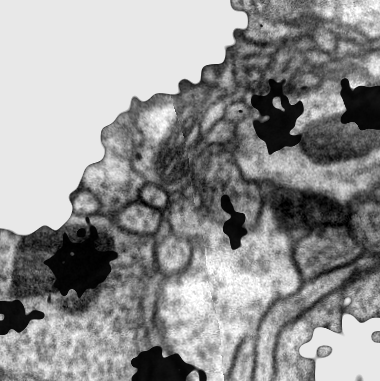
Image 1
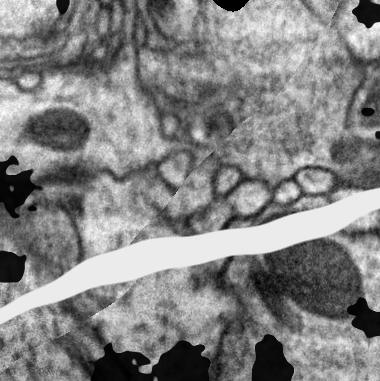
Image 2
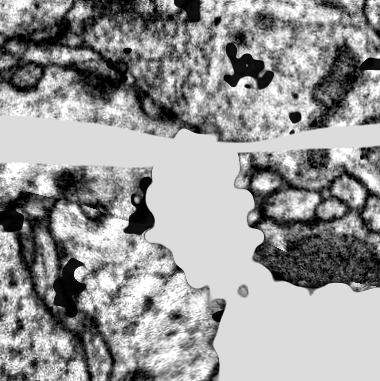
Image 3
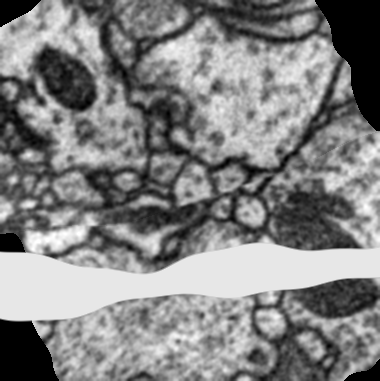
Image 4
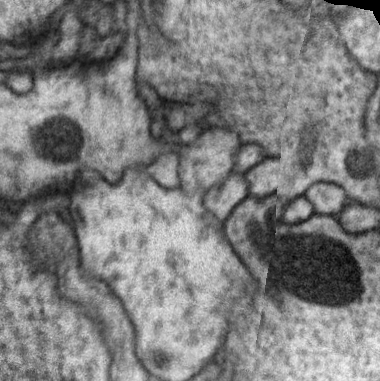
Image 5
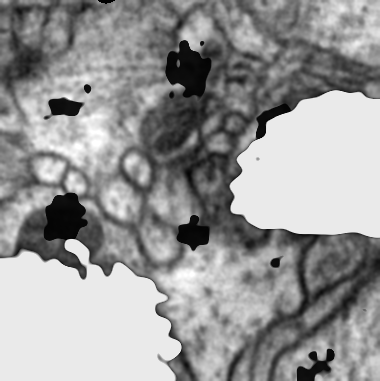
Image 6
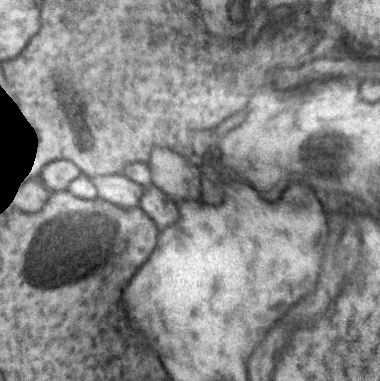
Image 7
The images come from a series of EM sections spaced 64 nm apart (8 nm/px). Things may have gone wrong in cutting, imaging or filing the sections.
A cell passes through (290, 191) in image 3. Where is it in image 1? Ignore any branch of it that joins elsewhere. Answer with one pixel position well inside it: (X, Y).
(138, 217)

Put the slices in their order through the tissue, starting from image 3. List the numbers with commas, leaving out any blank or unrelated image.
3, 7, 5, 2, 4, 6, 1

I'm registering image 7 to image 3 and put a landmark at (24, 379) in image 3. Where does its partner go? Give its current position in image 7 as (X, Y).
(345, 370)

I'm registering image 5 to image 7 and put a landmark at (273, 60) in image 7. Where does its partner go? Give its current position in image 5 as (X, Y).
(123, 23)

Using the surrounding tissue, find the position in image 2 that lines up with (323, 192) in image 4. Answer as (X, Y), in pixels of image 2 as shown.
(268, 309)

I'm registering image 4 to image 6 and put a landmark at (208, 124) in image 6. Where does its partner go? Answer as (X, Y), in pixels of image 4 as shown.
(117, 197)

